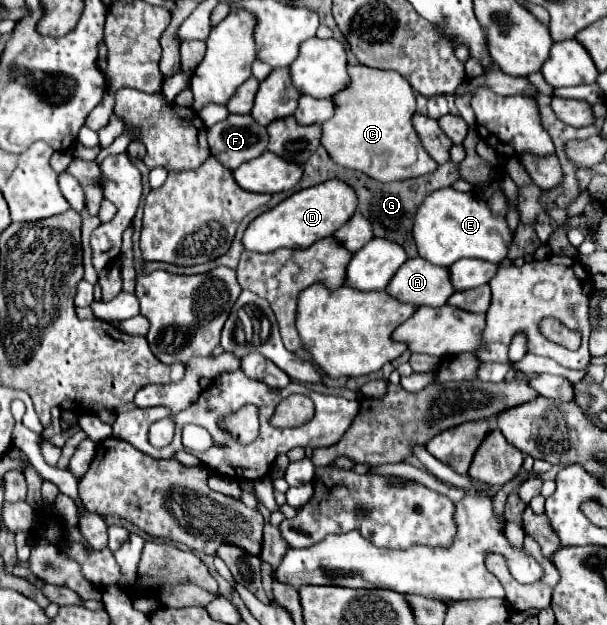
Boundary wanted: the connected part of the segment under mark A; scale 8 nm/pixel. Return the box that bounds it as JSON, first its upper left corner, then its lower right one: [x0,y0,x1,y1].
[386,257,454,307]

